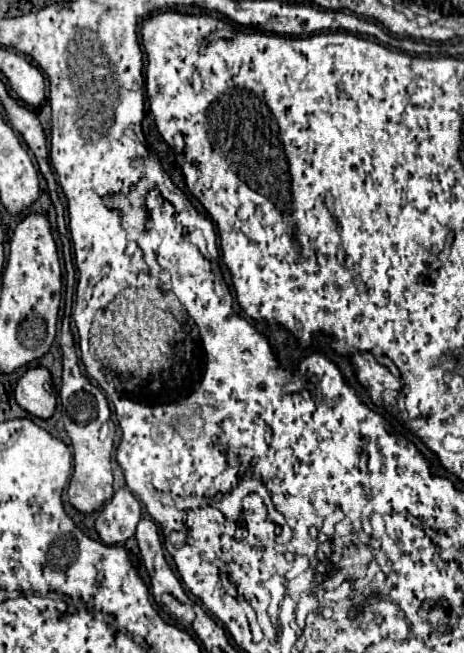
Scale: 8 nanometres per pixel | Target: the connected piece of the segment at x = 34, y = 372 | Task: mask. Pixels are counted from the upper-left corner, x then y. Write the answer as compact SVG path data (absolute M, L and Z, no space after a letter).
M31 367L23 373L23 377L17 381L15 387L15 399L17 403L29 411L31 415L37 415L41 419L49 419L55 411L55 395L45 389L45 383L51 379L49 369L45 367Z

